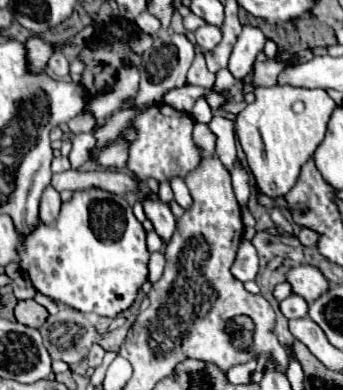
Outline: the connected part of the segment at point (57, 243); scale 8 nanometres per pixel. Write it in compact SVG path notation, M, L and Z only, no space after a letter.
M91 187L75 191L71 201L63 203L55 225L39 223L29 235L19 237L19 265L31 279L33 287L53 299L55 303L73 307L83 313L97 313L103 317L117 317L129 309L137 297L137 291L147 281L149 251L145 247L145 229L135 219L129 203L113 193Z

